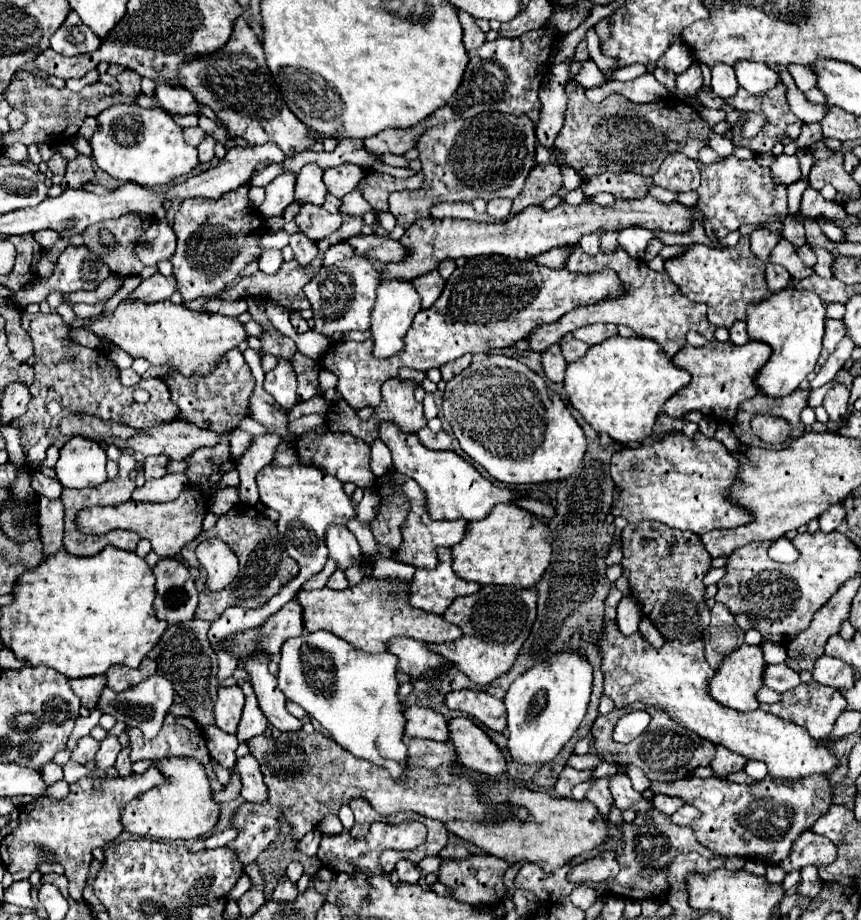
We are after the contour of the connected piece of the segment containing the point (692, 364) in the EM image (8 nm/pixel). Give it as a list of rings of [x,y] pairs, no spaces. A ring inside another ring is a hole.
[[[712,340],[702,348],[684,346],[672,360],[678,368],[688,370],[692,380],[684,390],[676,392],[668,404],[664,404],[664,412],[672,418],[682,418],[692,410],[698,410],[712,420],[734,420],[740,402],[758,394],[758,388],[752,384],[752,380],[756,380],[756,372],[760,372],[760,368],[768,362],[768,354],[772,354],[772,348],[768,348],[768,344],[760,344],[760,340],[748,340],[742,346],[736,346],[730,340]]]

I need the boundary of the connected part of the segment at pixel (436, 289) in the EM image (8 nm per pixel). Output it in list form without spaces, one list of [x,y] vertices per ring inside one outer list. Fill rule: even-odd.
[[[430,272],[430,274],[418,276],[412,282],[414,282],[416,292],[422,298],[422,308],[430,308],[438,300],[442,290],[444,290],[444,280],[442,280],[442,276],[438,272]]]

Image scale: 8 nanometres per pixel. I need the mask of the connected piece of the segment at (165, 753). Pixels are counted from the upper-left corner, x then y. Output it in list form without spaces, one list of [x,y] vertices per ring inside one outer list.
[[[168,714],[166,720],[164,720],[164,724],[162,724],[162,730],[158,732],[156,738],[152,738],[152,740],[144,738],[144,734],[142,734],[140,728],[128,728],[128,738],[130,738],[130,748],[132,748],[132,750],[130,750],[130,752],[132,752],[132,754],[130,754],[132,762],[142,760],[142,758],[156,760],[156,758],[170,758],[170,756],[194,758],[194,760],[198,760],[198,762],[206,768],[206,774],[208,774],[210,784],[212,784],[212,790],[214,790],[214,792],[220,792],[220,790],[222,790],[222,784],[218,782],[218,778],[216,778],[216,774],[214,774],[214,770],[212,770],[212,766],[210,766],[210,752],[208,752],[208,748],[206,748],[206,740],[204,740],[204,736],[202,736],[202,730],[200,730],[200,726],[198,726],[192,718]]]

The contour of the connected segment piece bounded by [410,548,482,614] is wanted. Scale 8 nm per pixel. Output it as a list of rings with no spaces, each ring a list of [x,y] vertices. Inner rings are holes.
[[[438,548],[440,564],[434,570],[416,570],[412,578],[412,598],[410,604],[428,612],[442,614],[454,598],[476,594],[482,586],[478,582],[466,582],[452,570],[452,550]]]

